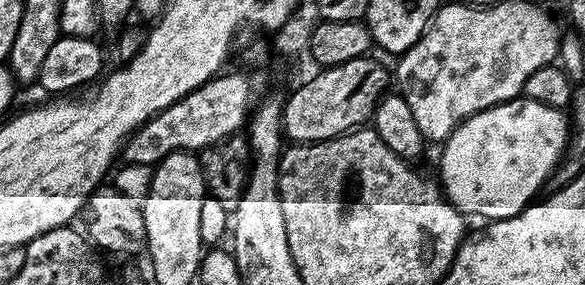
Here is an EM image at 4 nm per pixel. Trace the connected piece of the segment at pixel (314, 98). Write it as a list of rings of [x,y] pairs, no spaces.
[[[373,57],[346,61],[342,65],[323,68],[314,81],[296,87],[293,95],[282,103],[282,131],[285,136],[292,138],[293,144],[320,143],[323,139],[332,139],[335,135],[344,135],[348,131],[363,128],[371,120],[381,97],[390,87],[390,71],[383,67]]]

